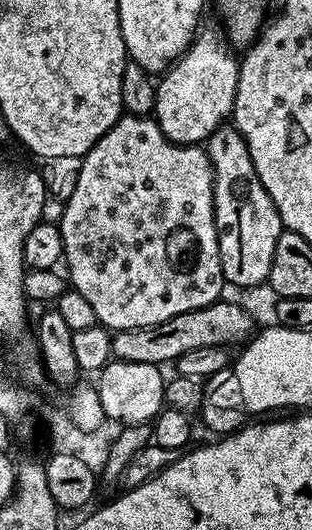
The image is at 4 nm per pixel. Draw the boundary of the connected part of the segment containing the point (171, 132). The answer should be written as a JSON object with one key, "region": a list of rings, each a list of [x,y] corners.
{"region":[[[203,28],[195,36],[194,41],[183,51],[181,57],[161,74],[157,82],[158,90],[152,116],[158,122],[160,131],[164,131],[166,138],[175,141],[177,145],[197,145],[205,142],[212,132],[212,127],[223,124],[234,112],[234,100],[238,90],[239,58],[237,56],[234,58],[235,50],[221,28],[205,29]]]}

